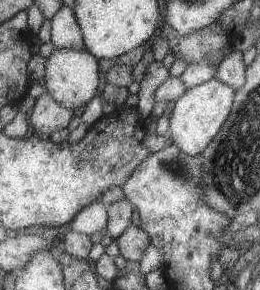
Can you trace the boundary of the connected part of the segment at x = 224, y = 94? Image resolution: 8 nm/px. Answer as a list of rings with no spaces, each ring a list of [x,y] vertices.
[[[212,78],[203,84],[190,88],[173,107],[170,113],[170,126],[167,135],[172,143],[181,147],[188,155],[203,154],[216,135],[231,117],[235,102],[235,88],[220,79]]]

